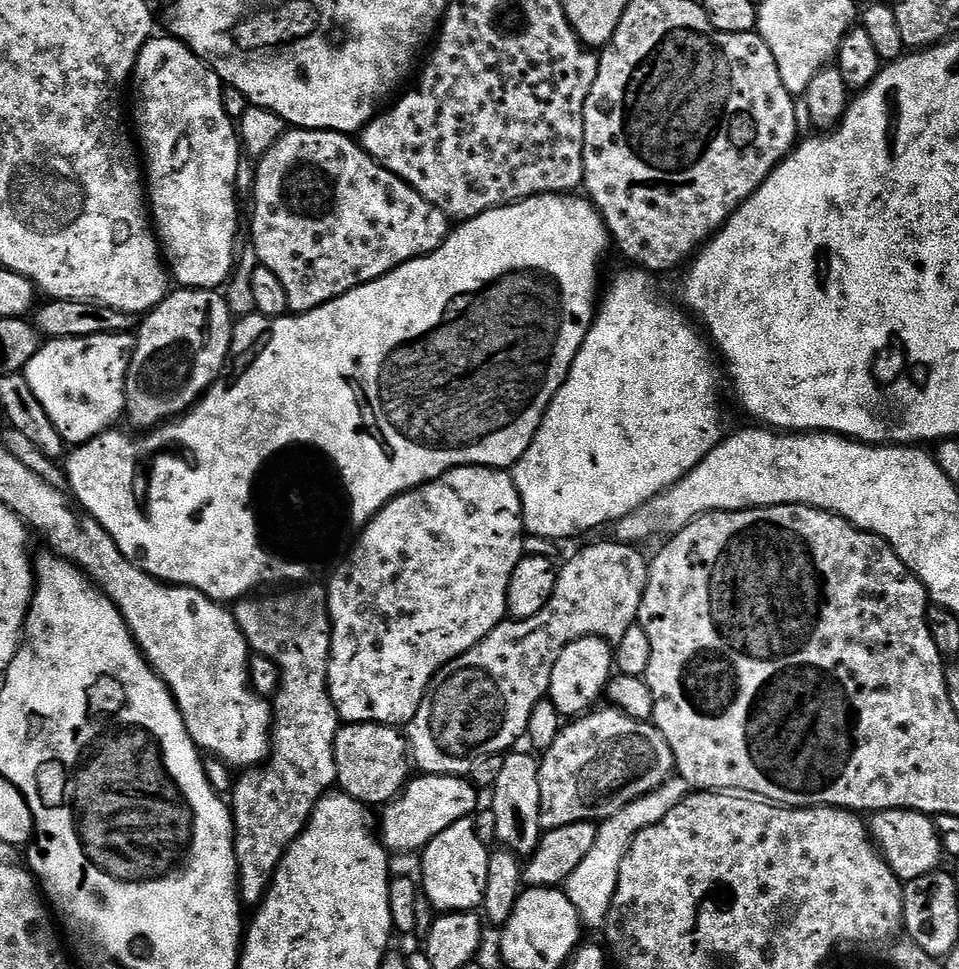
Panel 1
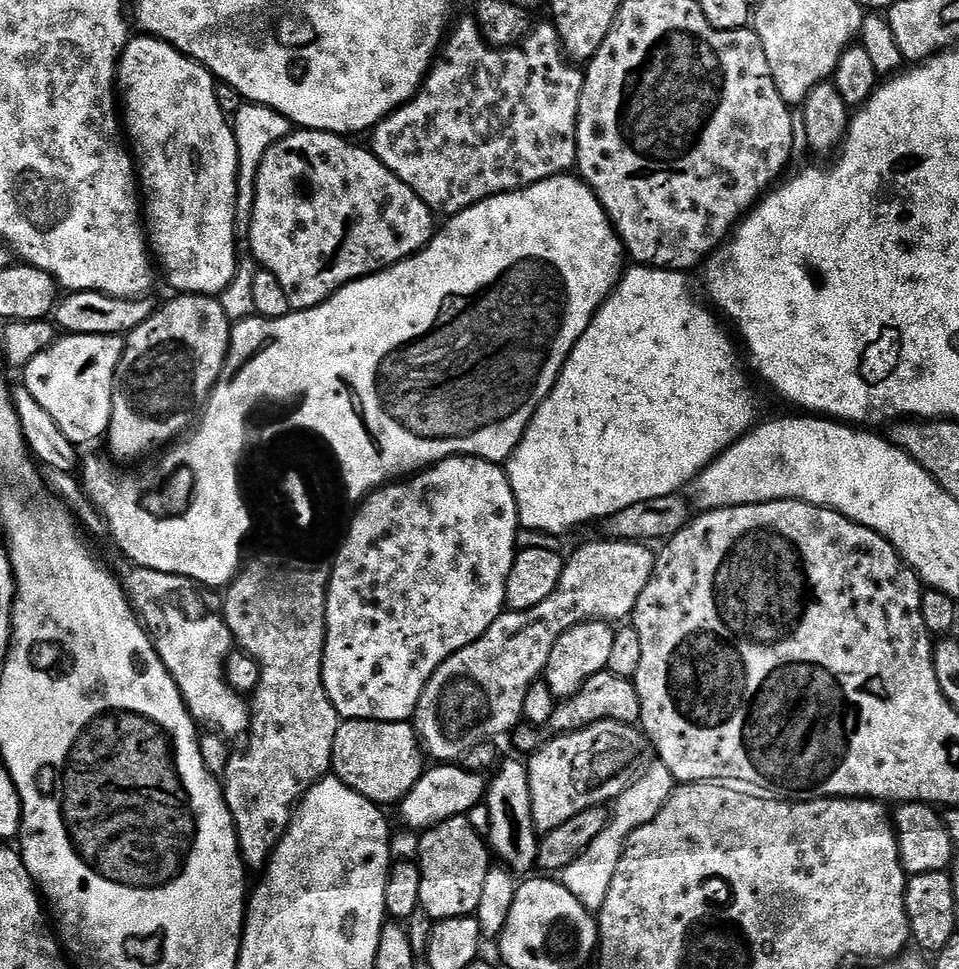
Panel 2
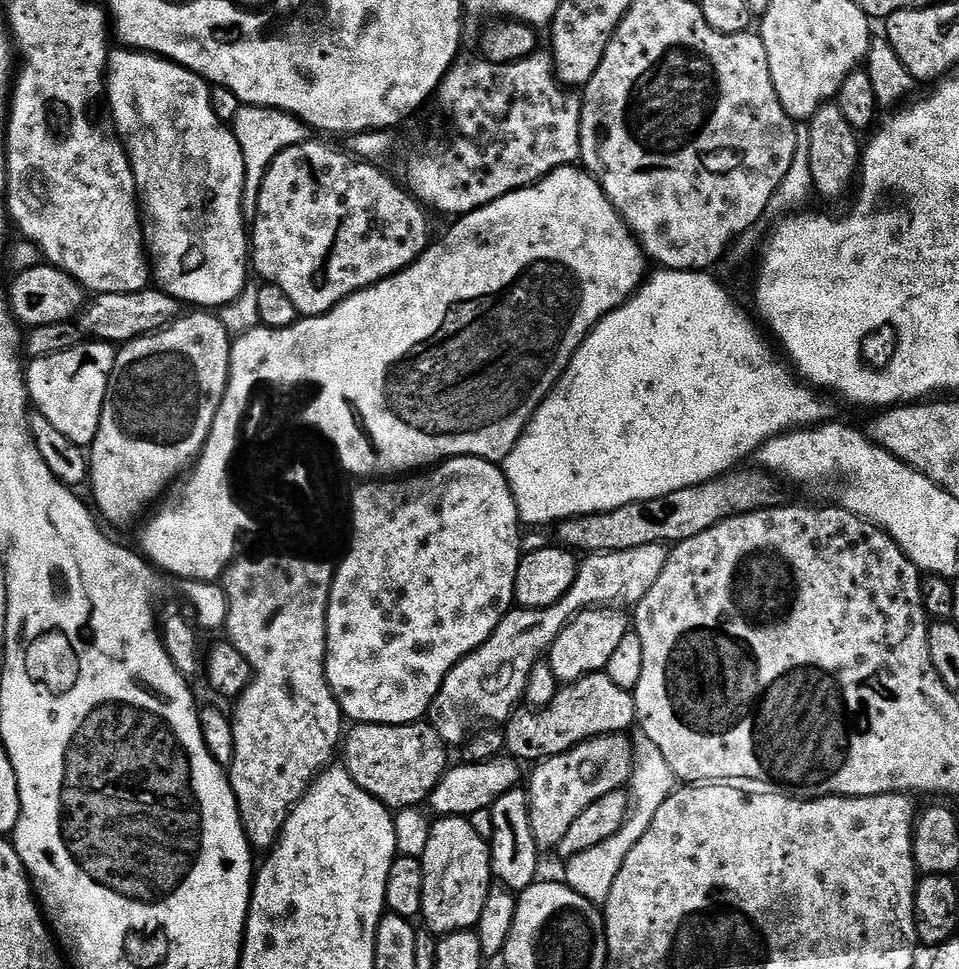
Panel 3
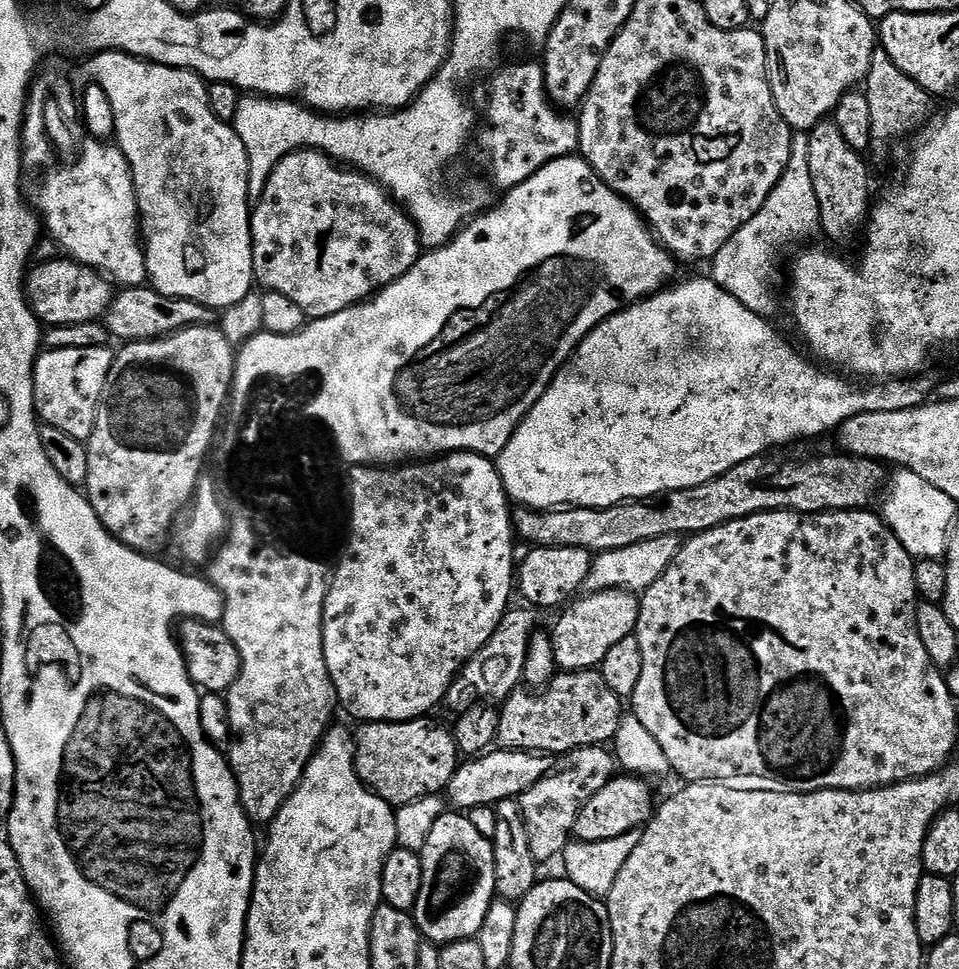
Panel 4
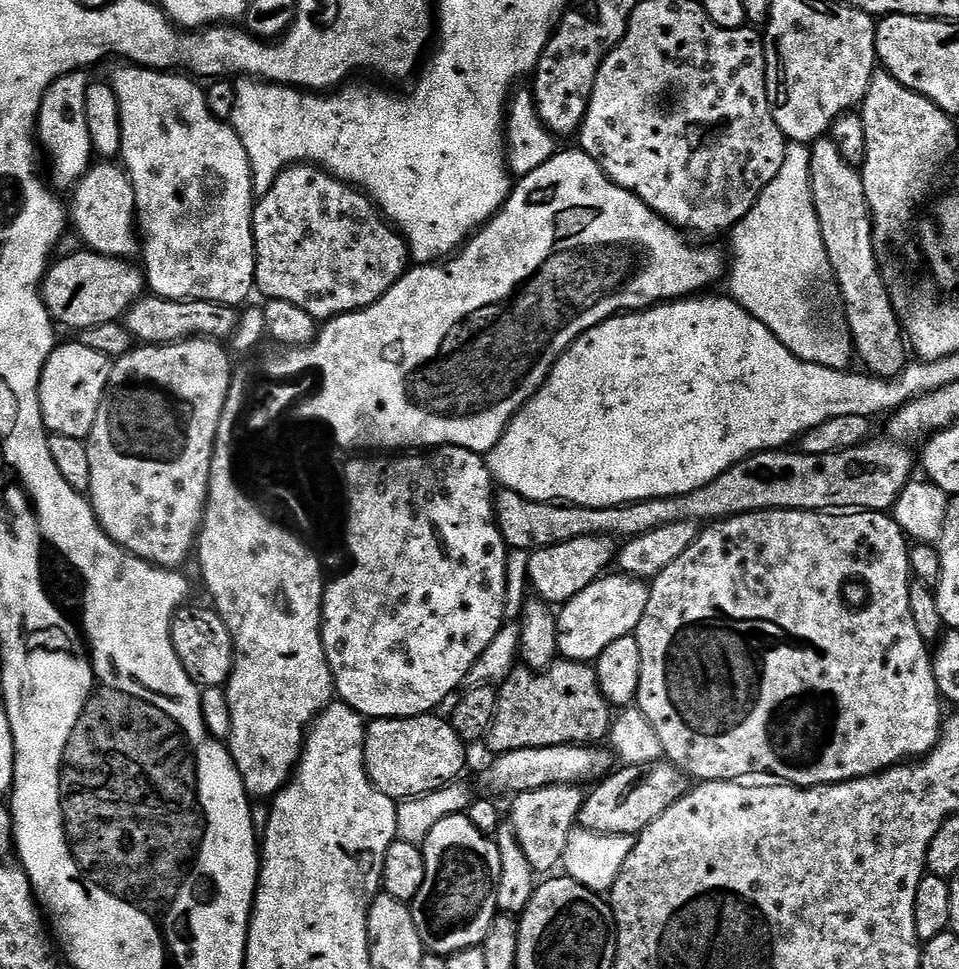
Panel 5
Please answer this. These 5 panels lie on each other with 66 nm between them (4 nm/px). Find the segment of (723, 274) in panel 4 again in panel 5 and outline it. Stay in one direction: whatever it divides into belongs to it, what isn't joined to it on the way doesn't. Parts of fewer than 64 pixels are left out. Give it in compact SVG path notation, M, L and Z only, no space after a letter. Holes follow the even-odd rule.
M789 143L774 182L762 190L750 214L733 226L727 240L730 263L726 268L726 292L731 300L746 314L758 318L800 360L847 369L854 360L851 335L844 326L827 328L823 318L816 316L811 296L815 288L831 285L833 278L810 190L809 145Z

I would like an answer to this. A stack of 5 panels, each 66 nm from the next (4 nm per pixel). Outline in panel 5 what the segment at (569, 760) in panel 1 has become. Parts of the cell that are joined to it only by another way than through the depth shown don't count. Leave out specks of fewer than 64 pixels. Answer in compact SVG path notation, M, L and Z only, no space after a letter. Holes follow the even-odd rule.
M571 784L547 785L542 789L518 792L511 797L510 826L533 872L543 874L551 868L561 867L566 854L566 842L570 842L570 834L580 815L580 807L584 805L585 793L579 791L579 787Z

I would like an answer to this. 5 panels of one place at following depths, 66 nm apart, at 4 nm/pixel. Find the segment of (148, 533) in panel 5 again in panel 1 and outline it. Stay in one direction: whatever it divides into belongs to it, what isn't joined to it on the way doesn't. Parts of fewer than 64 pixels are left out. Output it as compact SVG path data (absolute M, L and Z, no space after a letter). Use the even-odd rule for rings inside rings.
M181 287L169 291L167 298L141 320L144 321L140 324L140 333L134 336L136 348L128 367L124 406L126 420L136 430L152 430L173 418L183 416L212 387L213 382L220 379L228 363L234 317L219 291Z

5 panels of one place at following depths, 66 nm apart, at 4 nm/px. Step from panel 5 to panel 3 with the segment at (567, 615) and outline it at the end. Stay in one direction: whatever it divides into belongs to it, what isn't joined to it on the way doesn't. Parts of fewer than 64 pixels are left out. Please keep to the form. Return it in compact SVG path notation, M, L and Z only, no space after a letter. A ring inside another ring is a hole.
M597 606L580 612L568 621L546 653L547 662L556 675L557 681L570 685L592 672L602 672L607 669L610 654L614 654L618 642L630 630L629 617L627 620L622 613L615 612L616 610L612 606Z

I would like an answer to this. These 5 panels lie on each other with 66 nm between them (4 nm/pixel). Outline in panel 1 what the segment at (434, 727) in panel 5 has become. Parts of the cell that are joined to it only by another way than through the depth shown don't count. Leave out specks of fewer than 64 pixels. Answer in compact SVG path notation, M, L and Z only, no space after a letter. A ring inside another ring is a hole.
M344 724L336 735L334 742L334 766L336 767L336 784L339 791L350 798L362 802L365 806L380 804L387 806L404 791L410 773L410 753L407 739L399 727L390 724Z

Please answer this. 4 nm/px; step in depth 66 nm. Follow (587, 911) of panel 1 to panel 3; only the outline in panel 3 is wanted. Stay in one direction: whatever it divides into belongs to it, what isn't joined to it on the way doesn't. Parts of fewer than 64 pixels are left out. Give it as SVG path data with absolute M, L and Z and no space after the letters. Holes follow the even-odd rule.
M643 734L635 737L632 745L632 779L630 781L630 812L628 819L620 831L616 832L610 838L606 838L598 846L594 846L590 850L582 850L577 856L567 857L566 864L568 869L565 870L563 879L568 887L575 890L578 894L582 894L582 898L589 900L591 904L602 906L608 900L610 894L610 886L614 886L614 878L618 878L618 870L622 866L622 862L626 858L626 854L630 854L630 850L640 840L640 836L646 832L650 826L650 822L654 822L654 814L658 814L658 809L662 807L662 802L666 802L666 798L670 798L670 794L677 787L678 781L674 770L670 770L666 758L662 758L662 750L658 750L658 746L654 746L654 742L650 742L650 738L646 738Z

